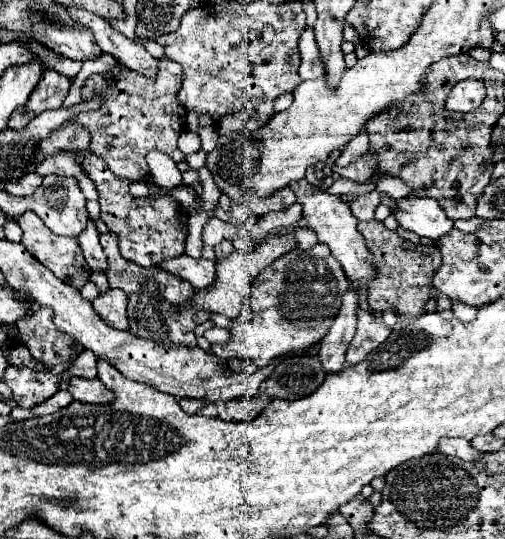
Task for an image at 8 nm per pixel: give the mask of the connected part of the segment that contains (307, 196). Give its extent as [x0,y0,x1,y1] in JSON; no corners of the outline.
[290,180,378,308]

